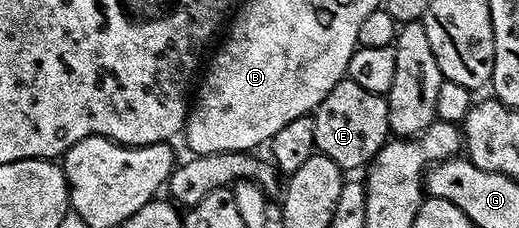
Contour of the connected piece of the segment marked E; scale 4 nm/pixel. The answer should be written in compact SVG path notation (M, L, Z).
M348 78L340 80L311 115L315 122L316 151L331 158L342 170L364 169L391 136L388 99L380 92L363 90L359 82Z

